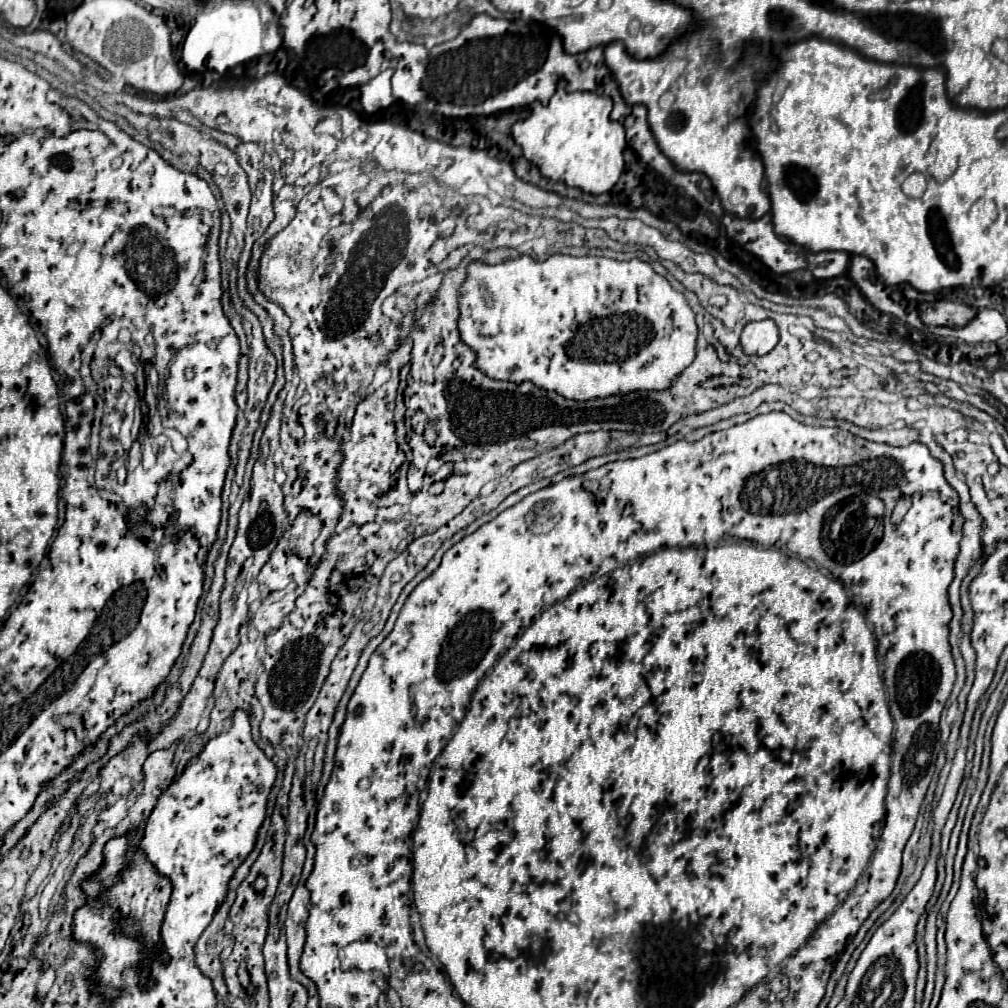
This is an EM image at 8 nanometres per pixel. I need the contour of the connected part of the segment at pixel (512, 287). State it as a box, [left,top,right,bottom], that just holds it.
[459,254,697,400]

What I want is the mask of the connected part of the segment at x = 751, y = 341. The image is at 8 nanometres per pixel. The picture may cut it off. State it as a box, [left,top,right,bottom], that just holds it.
[741,320,779,356]

